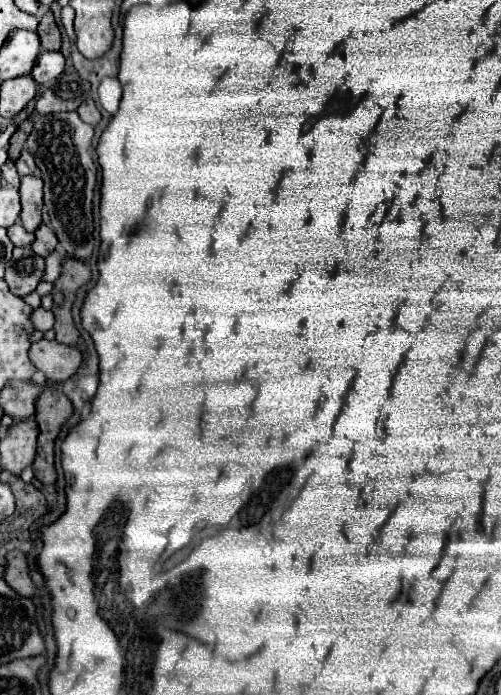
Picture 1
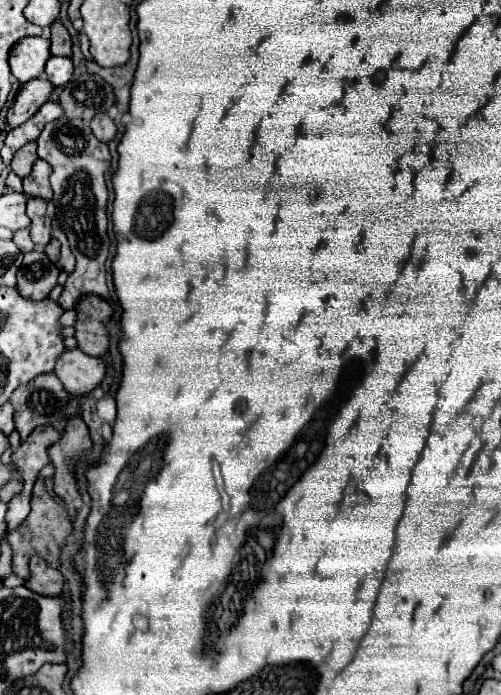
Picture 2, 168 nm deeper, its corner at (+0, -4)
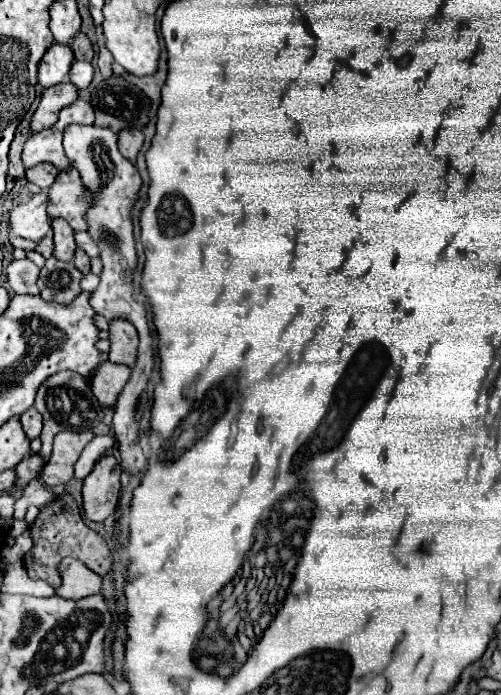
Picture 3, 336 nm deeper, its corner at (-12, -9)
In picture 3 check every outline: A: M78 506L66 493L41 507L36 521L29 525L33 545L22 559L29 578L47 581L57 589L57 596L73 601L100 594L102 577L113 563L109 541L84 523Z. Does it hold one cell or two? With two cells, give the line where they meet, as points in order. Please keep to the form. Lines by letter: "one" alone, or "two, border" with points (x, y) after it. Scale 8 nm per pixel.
A: two, border (101, 577), (77, 558), (65, 556), (57, 566), (61, 578), (57, 590)

